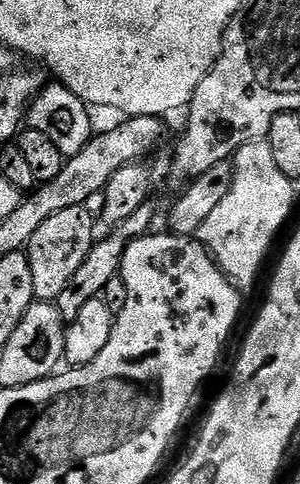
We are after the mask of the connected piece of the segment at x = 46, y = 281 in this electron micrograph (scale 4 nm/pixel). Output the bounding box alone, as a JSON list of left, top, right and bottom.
[26,205,98,303]

